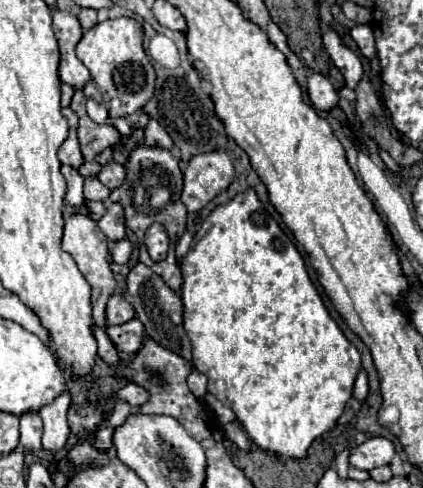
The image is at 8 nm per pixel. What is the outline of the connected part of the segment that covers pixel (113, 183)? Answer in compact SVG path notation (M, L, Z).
M110 161L110 163L106 163L100 169L98 179L100 179L100 183L104 183L112 191L112 189L116 189L122 183L122 179L124 179L124 167L118 165L118 163L114 163L114 161Z

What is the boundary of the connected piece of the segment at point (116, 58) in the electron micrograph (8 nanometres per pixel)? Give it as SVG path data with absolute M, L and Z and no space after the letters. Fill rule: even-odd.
M130 17L108 19L96 27L84 31L80 43L76 45L78 59L86 65L96 87L104 97L104 107L112 117L124 117L144 107L152 97L154 87L154 67L142 49L142 27Z

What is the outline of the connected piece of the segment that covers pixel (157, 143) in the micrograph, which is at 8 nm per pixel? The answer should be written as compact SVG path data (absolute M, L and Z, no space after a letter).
M148 119L148 125L146 125L146 129L144 129L144 145L170 149L170 147L172 147L172 139L170 139L168 133L156 123L156 119Z

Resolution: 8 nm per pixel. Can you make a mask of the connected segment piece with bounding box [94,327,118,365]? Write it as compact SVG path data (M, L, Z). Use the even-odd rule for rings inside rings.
M94 327L94 337L96 337L96 341L98 341L98 355L100 355L106 363L116 365L116 363L118 363L118 351L116 351L116 347L112 345L112 341L108 339L106 331Z

